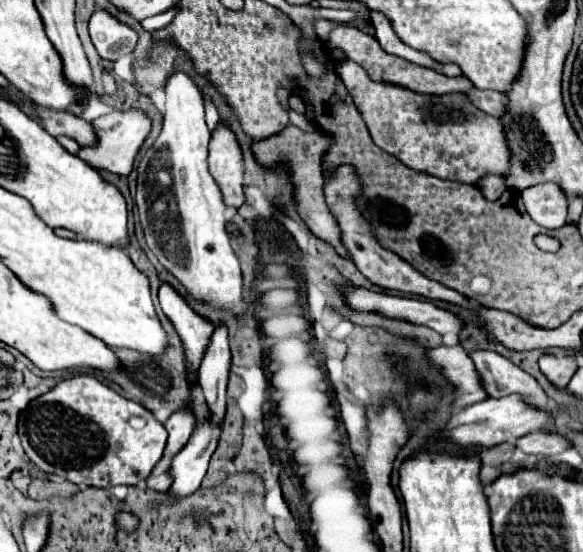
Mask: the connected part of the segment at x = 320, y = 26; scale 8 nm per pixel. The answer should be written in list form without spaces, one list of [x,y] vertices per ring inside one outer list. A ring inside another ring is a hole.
[[[322,19],[322,21],[314,21],[314,31],[316,31],[318,39],[324,41],[324,43],[326,43],[326,39],[328,39],[328,33],[330,33],[332,27],[336,27],[336,23],[332,23],[332,21],[326,21],[326,19]]]

